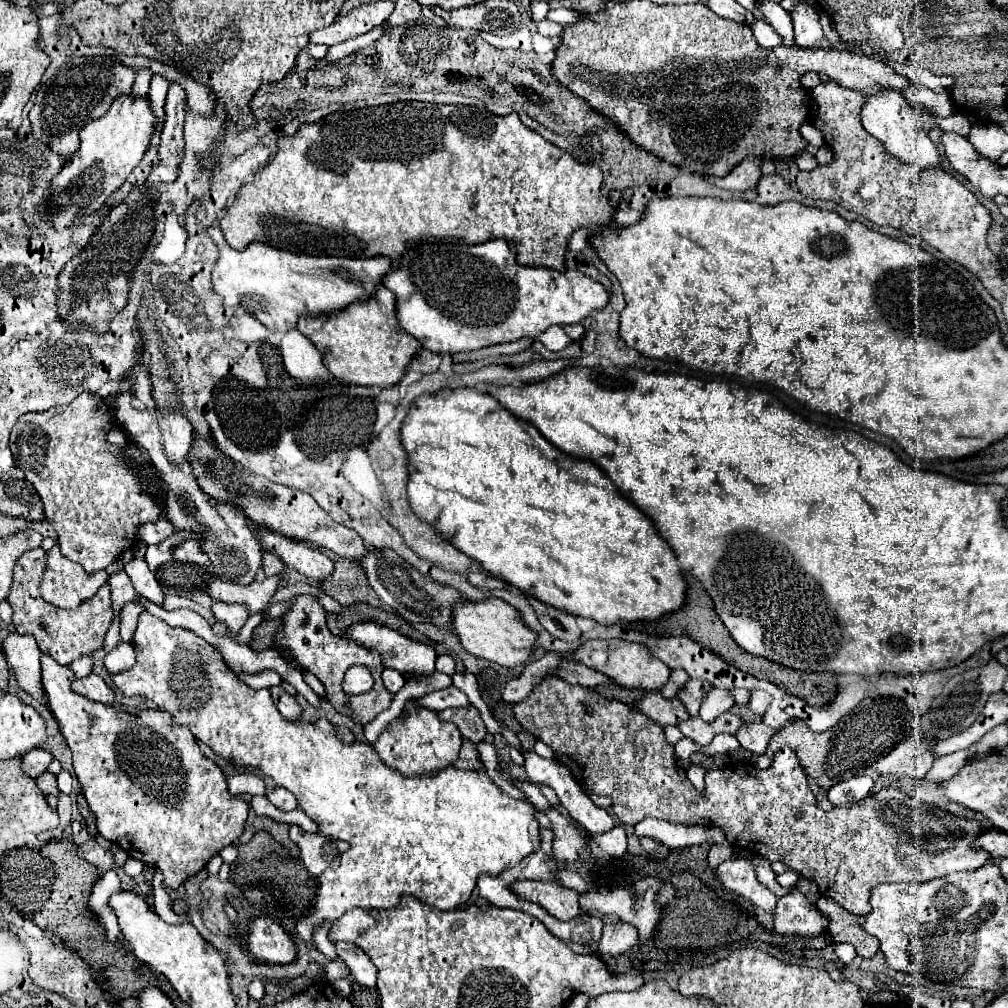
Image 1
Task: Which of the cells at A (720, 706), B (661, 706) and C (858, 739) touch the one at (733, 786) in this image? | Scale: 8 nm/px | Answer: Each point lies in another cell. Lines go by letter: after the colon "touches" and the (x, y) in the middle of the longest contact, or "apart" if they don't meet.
A: apart
B: touches (649, 718)
C: touches (773, 760)

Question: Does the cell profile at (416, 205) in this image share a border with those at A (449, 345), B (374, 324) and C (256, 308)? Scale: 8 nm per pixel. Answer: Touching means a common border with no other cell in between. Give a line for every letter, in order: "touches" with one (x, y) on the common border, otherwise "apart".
A: touches (482, 243)
B: apart
C: touches (294, 251)

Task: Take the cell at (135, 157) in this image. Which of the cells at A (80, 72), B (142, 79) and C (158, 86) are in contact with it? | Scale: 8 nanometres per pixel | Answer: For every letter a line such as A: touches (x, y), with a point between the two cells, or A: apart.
A: touches (96, 118)
B: touches (138, 94)
C: touches (152, 107)

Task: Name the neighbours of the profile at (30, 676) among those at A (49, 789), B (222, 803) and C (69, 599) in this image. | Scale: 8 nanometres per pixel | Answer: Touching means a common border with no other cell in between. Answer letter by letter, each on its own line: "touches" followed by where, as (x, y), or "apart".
A: apart
B: touches (41, 680)
C: apart

